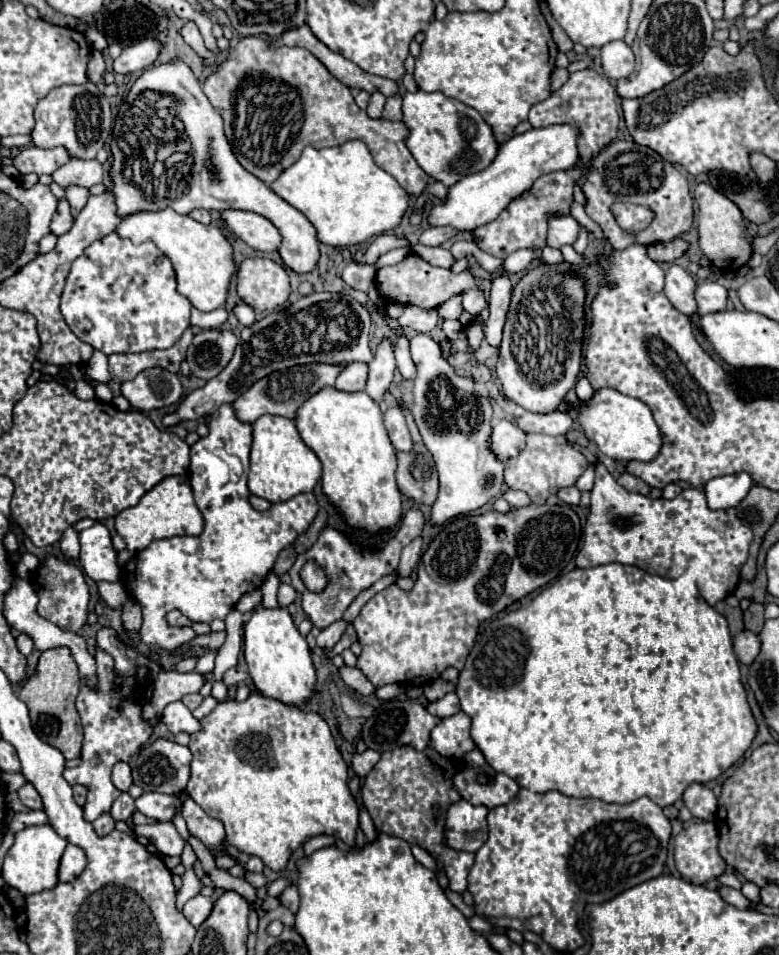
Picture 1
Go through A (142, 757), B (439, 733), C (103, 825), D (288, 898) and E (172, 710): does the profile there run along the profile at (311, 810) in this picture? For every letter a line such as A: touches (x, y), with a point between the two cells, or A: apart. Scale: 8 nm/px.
A: touches (189, 767)
B: apart
C: apart
D: apart
E: touches (198, 729)

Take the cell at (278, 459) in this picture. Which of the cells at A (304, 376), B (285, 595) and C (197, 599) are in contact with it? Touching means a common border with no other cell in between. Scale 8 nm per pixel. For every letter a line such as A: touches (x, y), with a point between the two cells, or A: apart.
A: touches (273, 415)
B: apart
C: touches (249, 459)

